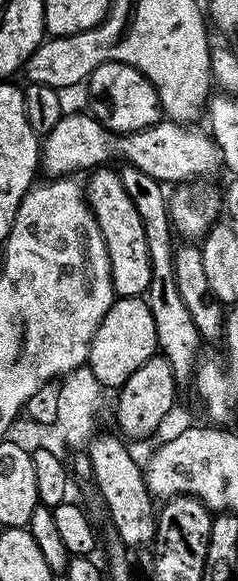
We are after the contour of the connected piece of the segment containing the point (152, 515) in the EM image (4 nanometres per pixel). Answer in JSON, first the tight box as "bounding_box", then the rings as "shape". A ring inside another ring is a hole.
{"bounding_box":[87,441,157,548],"shape":[[[92,441],[87,451],[87,455],[90,460],[94,462],[92,477],[94,479],[99,478],[99,490],[103,493],[103,502],[107,505],[108,512],[111,513],[111,522],[115,525],[116,532],[119,533],[120,540],[118,539],[118,541],[127,548],[129,548],[129,546],[143,546],[150,538],[152,540],[156,537],[157,517],[156,507],[151,507],[153,497],[150,491],[147,490],[147,486],[144,482],[144,475],[141,473],[139,466],[135,467],[134,460],[127,454],[115,454],[112,456],[111,461],[101,461],[105,454],[103,451],[99,450],[98,444],[98,441]]]}

